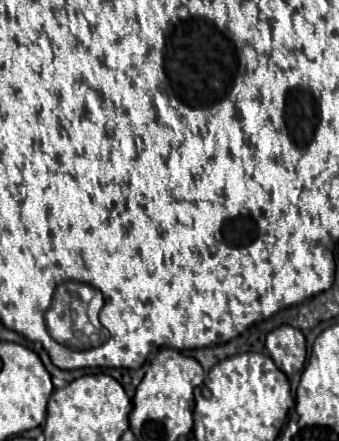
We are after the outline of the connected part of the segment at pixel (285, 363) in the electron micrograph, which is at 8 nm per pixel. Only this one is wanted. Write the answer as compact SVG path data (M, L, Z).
M283 324L267 334L265 348L269 356L273 358L275 366L285 372L287 376L301 372L307 358L307 346L305 336L299 328L293 328L289 324Z

